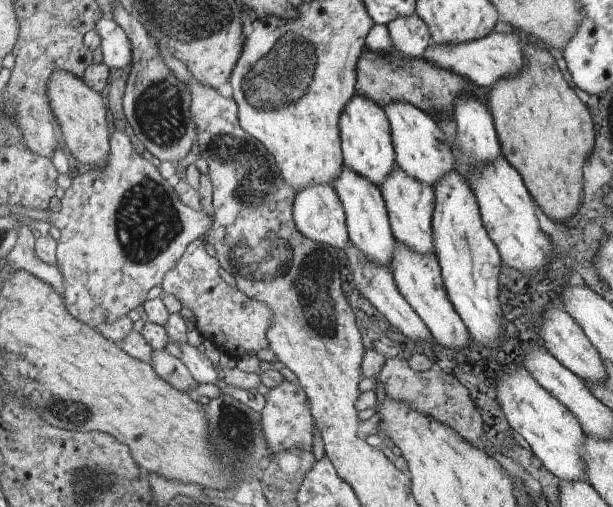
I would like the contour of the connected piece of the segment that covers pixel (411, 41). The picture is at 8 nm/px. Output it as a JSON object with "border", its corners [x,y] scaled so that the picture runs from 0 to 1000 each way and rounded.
{"border":[[[657,32],[631,47],[644,99],[661,114],[688,114],[693,95],[705,87],[700,53],[680,32]]]}

